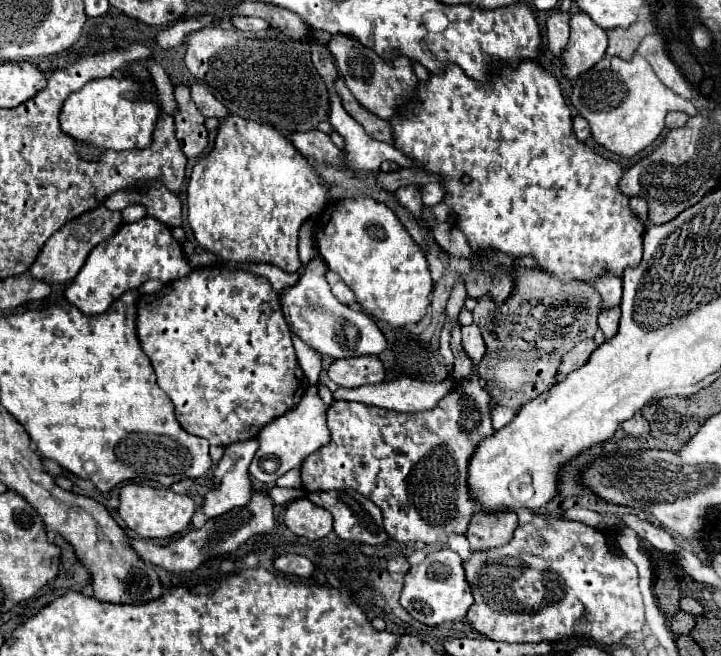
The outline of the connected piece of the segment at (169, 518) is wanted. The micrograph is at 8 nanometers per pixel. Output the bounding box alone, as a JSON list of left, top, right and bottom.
[119,483,195,539]

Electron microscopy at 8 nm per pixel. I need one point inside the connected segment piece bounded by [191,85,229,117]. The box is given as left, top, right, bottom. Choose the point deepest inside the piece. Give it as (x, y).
(209, 106)

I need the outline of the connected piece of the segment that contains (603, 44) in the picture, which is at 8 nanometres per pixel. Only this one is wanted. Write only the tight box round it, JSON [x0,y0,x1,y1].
[563,13,607,79]

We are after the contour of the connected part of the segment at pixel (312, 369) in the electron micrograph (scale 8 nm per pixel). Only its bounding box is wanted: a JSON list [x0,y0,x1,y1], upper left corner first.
[291,333,321,385]

